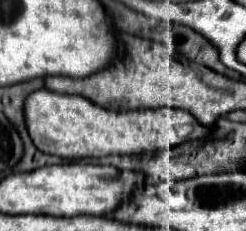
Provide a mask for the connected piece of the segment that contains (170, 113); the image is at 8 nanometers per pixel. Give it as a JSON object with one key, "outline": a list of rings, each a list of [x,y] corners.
{"outline":[[[47,89],[35,91],[25,101],[27,129],[33,143],[63,159],[105,157],[105,155],[133,155],[143,151],[167,151],[183,141],[205,139],[209,129],[203,127],[191,113],[181,109],[147,109],[147,111],[109,111],[85,97],[61,95]]]}

